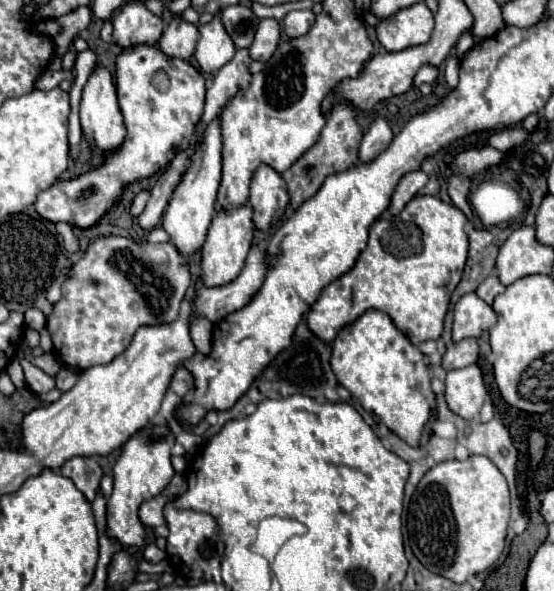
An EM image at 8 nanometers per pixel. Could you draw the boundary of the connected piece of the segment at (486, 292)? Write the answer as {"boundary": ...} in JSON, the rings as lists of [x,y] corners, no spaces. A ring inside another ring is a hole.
{"boundary":[[[487,276],[487,278],[483,280],[483,284],[475,290],[475,294],[477,294],[481,300],[485,300],[487,304],[491,304],[491,302],[495,300],[495,296],[501,294],[503,290],[505,290],[505,286],[499,282],[497,276]]]}

